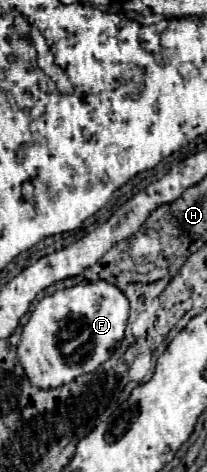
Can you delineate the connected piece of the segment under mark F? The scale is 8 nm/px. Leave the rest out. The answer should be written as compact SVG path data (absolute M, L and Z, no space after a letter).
M104 280L81 282L44 296L32 310L18 342L18 362L32 386L50 390L70 384L74 378L104 364L124 338L128 300Z

